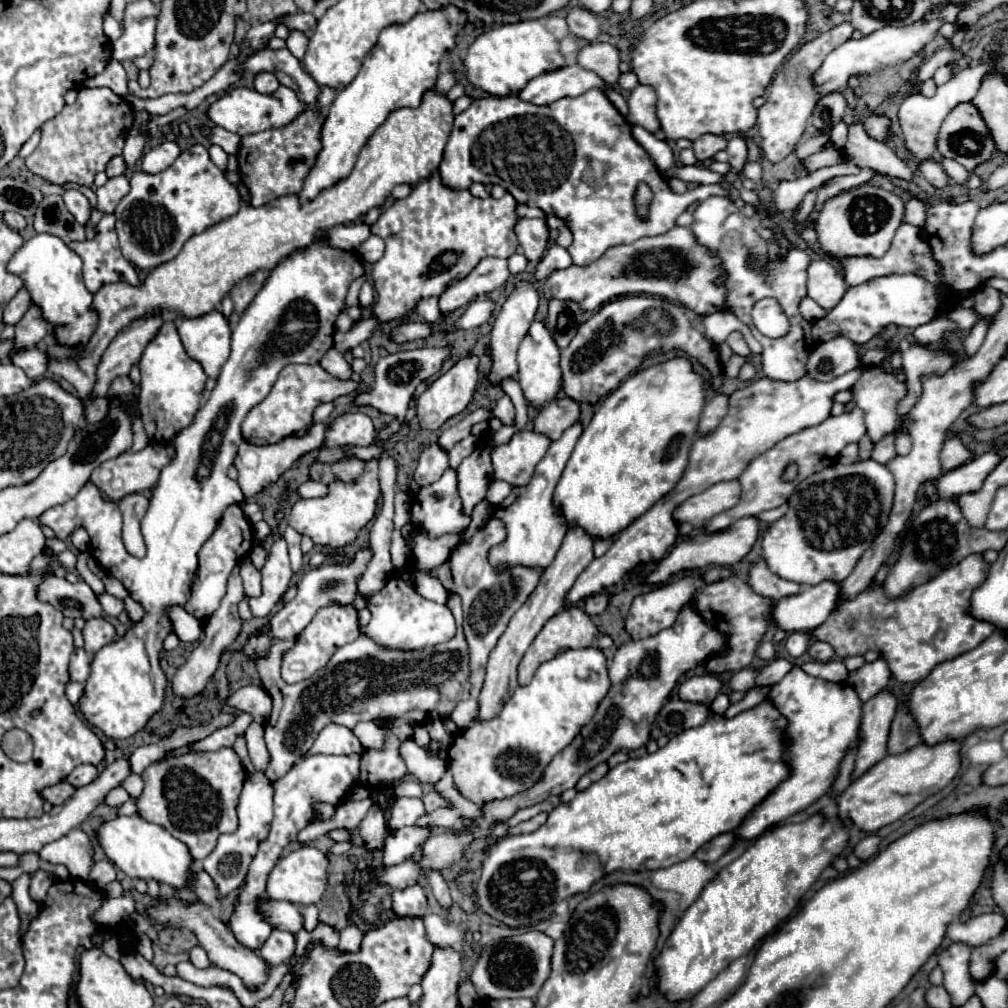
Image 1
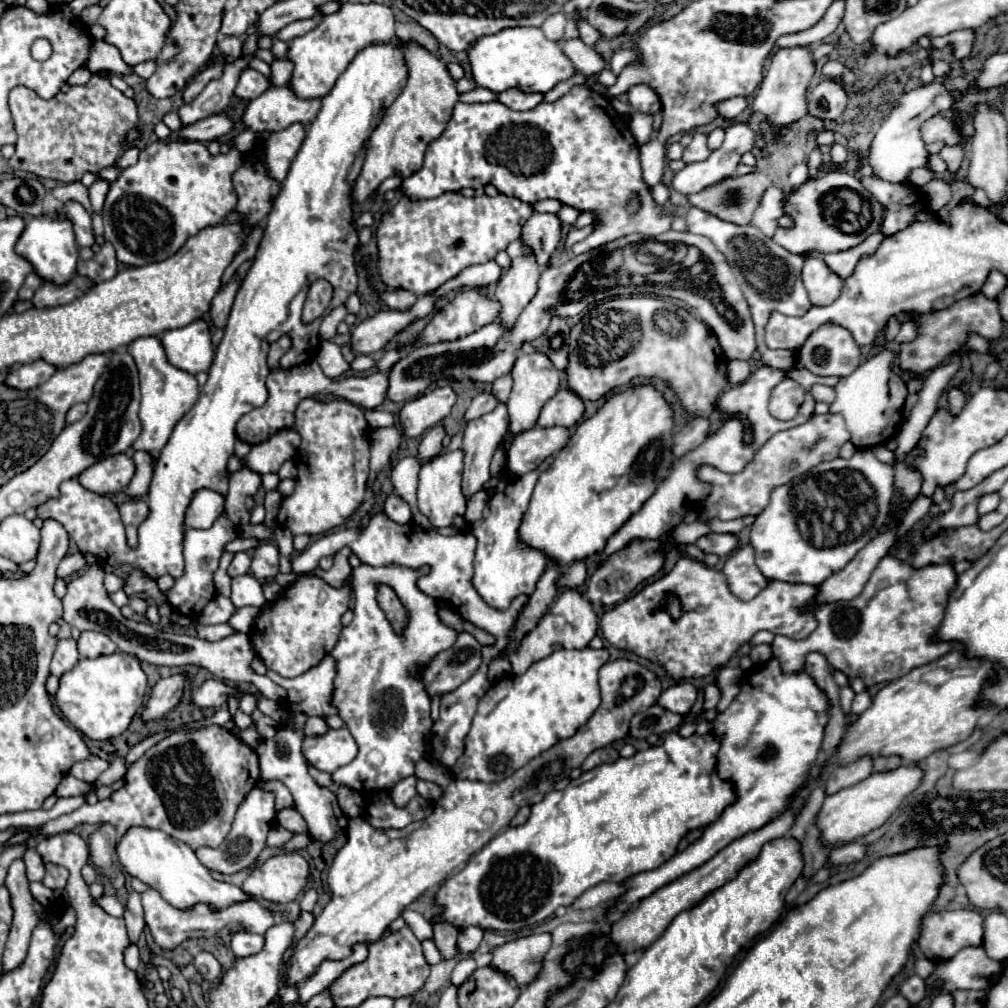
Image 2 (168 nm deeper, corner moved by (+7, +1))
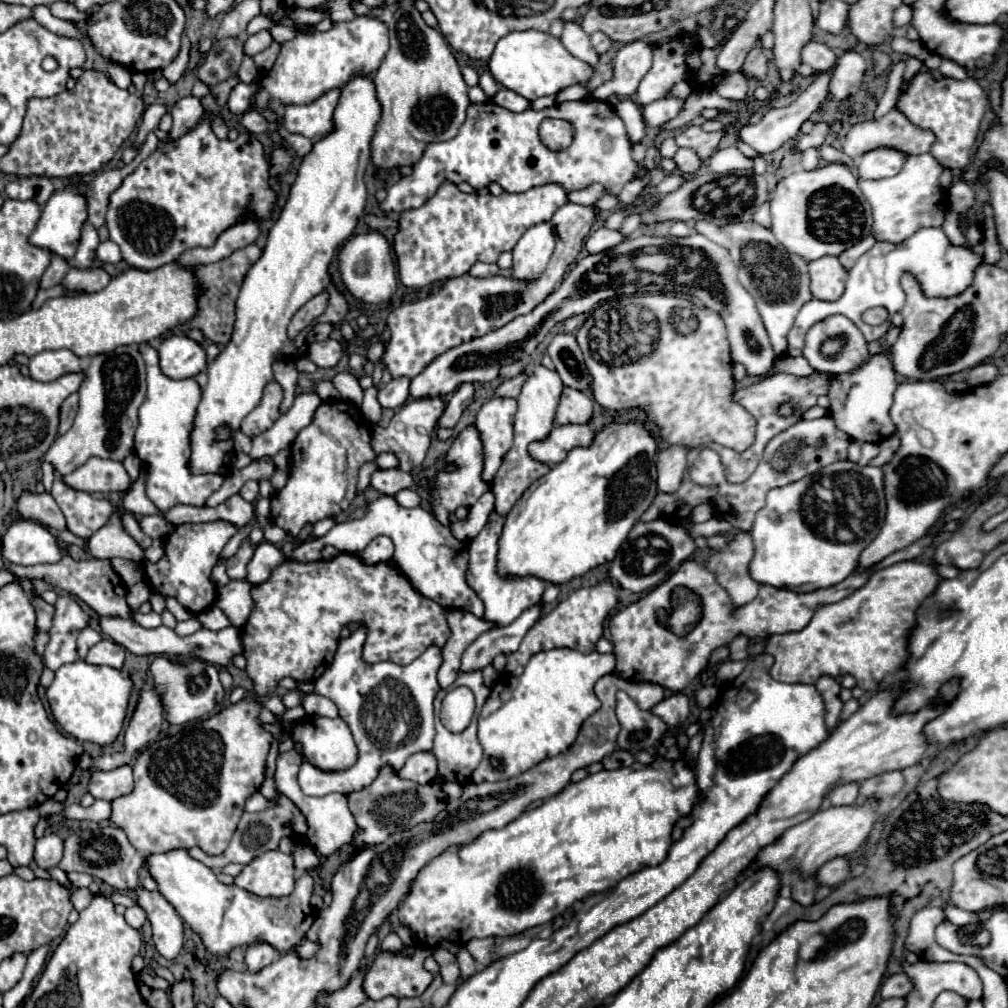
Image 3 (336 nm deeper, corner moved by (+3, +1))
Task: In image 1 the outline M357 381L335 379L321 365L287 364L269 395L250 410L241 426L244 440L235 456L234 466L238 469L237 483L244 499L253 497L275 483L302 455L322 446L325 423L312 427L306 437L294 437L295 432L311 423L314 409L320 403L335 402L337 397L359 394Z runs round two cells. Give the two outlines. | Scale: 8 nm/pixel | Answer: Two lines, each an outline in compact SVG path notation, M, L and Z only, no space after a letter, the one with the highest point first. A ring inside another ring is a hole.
M287 364L269 395L256 407L250 410L241 426L243 438L247 443L255 446L279 443L286 437L294 436L295 432L307 427L311 423L314 409L320 403L335 402L337 397L349 394L359 394L361 388L357 381L351 379L335 379L321 367L321 365Z
M325 423L312 427L306 437L289 436L272 445L255 446L243 440L235 456L234 466L238 469L237 483L241 487L244 499L253 497L275 483L287 469L291 467L302 455L322 446L324 440Z

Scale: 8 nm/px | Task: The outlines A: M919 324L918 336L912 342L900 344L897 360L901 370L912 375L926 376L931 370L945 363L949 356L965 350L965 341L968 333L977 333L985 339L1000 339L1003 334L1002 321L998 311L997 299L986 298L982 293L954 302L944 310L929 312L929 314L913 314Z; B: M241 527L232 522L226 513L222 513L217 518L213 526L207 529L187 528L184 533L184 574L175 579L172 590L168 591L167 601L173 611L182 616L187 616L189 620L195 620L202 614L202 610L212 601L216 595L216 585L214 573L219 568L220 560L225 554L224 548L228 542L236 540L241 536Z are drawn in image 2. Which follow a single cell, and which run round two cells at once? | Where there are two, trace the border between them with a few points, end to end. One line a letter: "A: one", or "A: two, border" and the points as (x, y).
A: one
B: one

